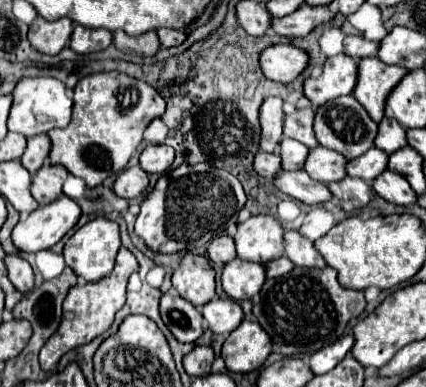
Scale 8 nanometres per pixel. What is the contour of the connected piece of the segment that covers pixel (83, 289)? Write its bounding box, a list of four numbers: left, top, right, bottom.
[39,247,139,371]

